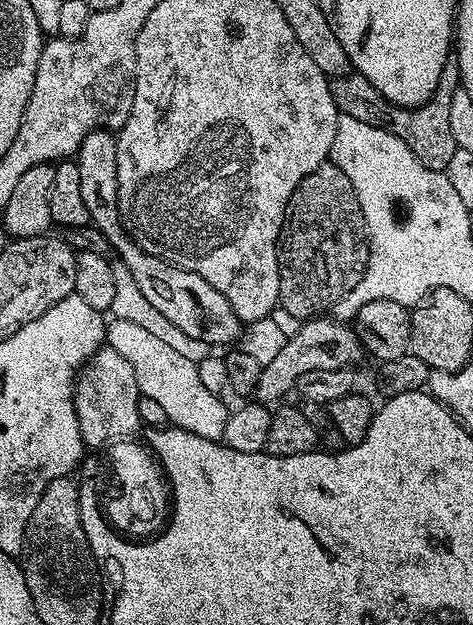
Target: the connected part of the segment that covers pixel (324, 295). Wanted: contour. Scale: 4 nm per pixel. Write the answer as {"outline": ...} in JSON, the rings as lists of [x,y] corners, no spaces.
{"outline":[[[324,162],[322,166],[309,172],[309,176],[301,180],[301,184],[297,184],[291,203],[287,205],[287,216],[277,249],[279,306],[300,320],[326,315],[361,280],[370,254],[366,221],[363,219],[361,204],[358,203],[357,192],[349,176],[345,176],[345,172],[341,172],[341,168],[337,168],[334,162]]]}

